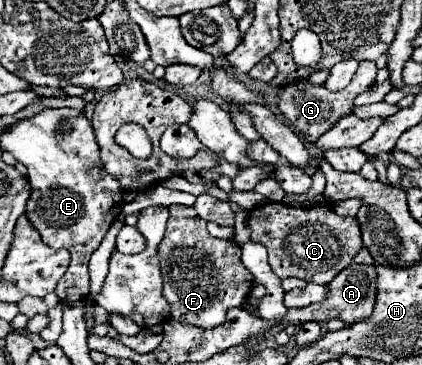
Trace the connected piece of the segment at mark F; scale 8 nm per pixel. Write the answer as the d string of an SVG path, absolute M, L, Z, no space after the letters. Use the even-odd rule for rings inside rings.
M168 206L170 218L166 236L158 248L164 278L164 296L170 304L170 318L198 328L216 328L226 322L226 310L242 306L254 286L252 272L240 260L240 246L208 234L206 222L192 206Z

